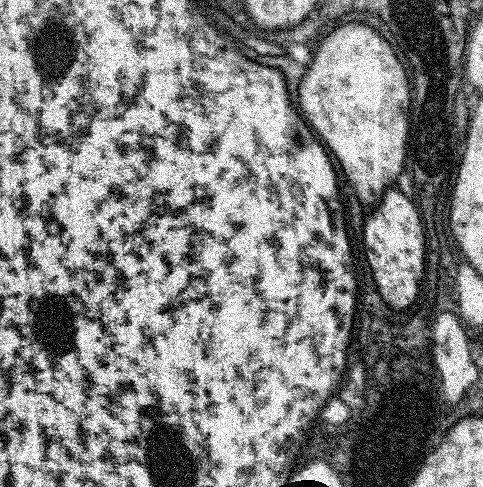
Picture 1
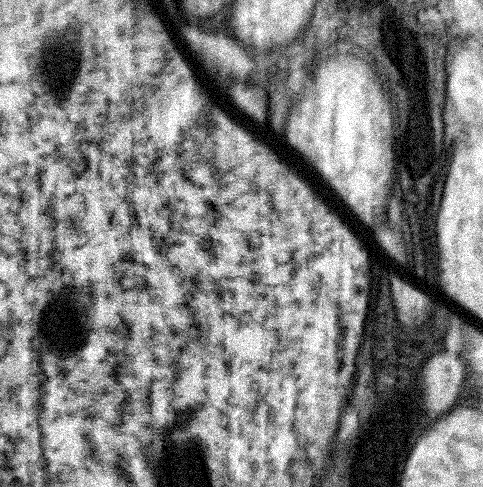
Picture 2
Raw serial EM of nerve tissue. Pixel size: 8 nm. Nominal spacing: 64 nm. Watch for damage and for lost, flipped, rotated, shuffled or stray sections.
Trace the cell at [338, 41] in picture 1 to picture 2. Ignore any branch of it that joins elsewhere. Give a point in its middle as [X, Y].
[340, 125]

